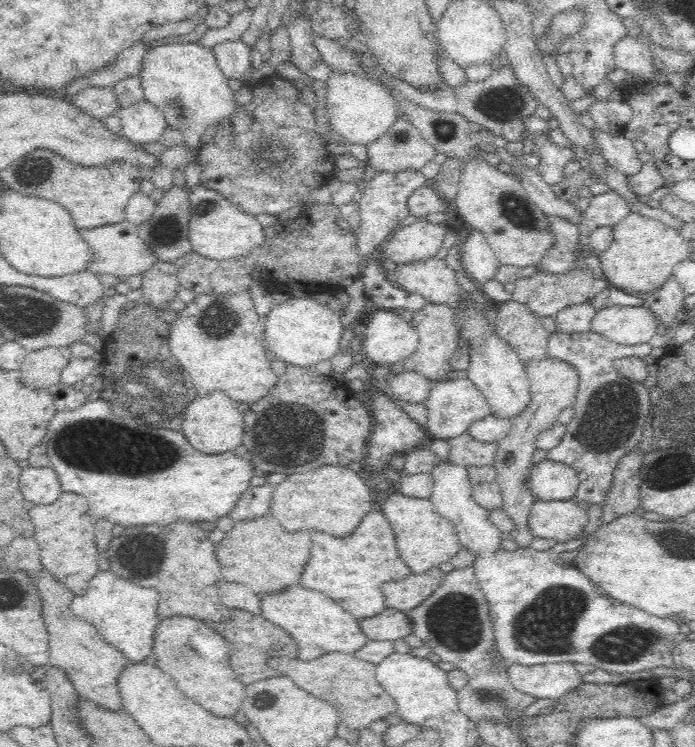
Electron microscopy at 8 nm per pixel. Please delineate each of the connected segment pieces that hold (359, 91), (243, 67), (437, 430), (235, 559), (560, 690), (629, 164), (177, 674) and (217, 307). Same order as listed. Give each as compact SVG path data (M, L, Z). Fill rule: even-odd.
M336 70L327 80L325 100L329 126L349 144L370 144L380 138L398 118L396 101L381 84L354 73L340 73Z
M224 42L212 50L221 71L228 79L238 78L240 80L246 72L252 72L250 69L253 62L251 48L244 42Z
M468 376L435 383L423 405L427 410L427 421L422 427L430 440L448 440L459 437L469 430L473 422L490 415L484 395Z
M272 516L236 522L232 530L224 534L222 542L216 544L216 559L222 566L222 581L248 584L256 594L279 593L301 582L300 574L310 560L310 534L304 530L288 534Z
M569 662L509 665L507 675L516 690L536 698L559 699L583 683L581 674Z
M598 128L591 131L596 146L601 149L601 154L608 165L612 166L625 178L632 178L642 170L640 156L634 149L632 140L623 135L612 135Z
M186 616L160 619L153 654L160 670L164 670L186 698L216 716L235 716L245 697L245 686L235 677L229 665L229 645L204 621Z
M250 291L233 295L195 294L193 301L186 303L185 307L177 313L174 322L169 324L166 336L170 352L177 358L181 368L188 373L196 394L207 395L220 391L236 403L251 405L270 393L279 378L272 372L270 361L266 358L265 325L260 323L260 316L255 310Z

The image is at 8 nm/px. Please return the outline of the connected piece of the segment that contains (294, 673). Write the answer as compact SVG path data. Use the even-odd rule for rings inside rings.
M328 653L309 661L276 656L276 662L272 662L272 666L276 666L275 669L282 676L292 678L296 686L300 686L308 694L330 703L340 714L340 722L350 730L359 731L375 720L386 718L390 712L394 712L397 705L377 681L375 666L350 653Z

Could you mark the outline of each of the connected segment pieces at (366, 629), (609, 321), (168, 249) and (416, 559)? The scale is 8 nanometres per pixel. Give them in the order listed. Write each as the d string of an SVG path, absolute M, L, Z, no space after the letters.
M386 607L380 614L358 621L368 641L394 642L414 634L406 613L390 607Z
M611 306L596 312L591 329L622 346L643 345L658 333L656 316L643 306Z
M176 185L164 191L147 223L137 226L139 237L149 246L158 261L174 262L177 258L192 251L189 234L189 193Z
M394 488L378 510L396 535L400 559L412 574L427 573L428 570L439 568L441 564L450 562L461 549L452 522L439 516L429 499L409 498Z

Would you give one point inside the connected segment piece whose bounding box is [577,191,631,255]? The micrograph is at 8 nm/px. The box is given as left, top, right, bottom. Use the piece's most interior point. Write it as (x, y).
(605, 210)

